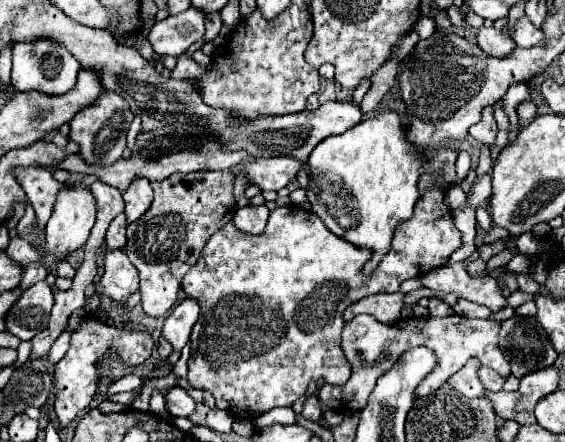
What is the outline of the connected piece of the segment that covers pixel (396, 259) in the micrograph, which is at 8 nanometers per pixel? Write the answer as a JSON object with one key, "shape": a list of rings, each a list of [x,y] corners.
{"shape":[[[441,147],[421,167],[421,173],[441,173],[441,179],[423,193],[415,205],[413,217],[401,221],[395,227],[389,251],[379,261],[379,267],[371,275],[363,275],[363,265],[371,259],[373,251],[355,247],[345,239],[333,235],[317,215],[297,207],[277,207],[269,215],[269,223],[261,235],[241,233],[233,221],[221,227],[207,241],[197,263],[185,273],[183,289],[187,297],[197,299],[201,313],[191,333],[191,357],[189,357],[189,383],[195,389],[207,389],[213,393],[219,409],[233,411],[257,411],[257,415],[273,407],[291,407],[297,399],[303,399],[307,385],[313,379],[325,379],[325,383],[341,385],[349,379],[351,367],[341,351],[343,311],[359,297],[373,293],[395,293],[405,279],[421,277],[431,269],[445,265],[455,249],[461,247],[461,233],[453,225],[451,209],[445,205],[445,191],[457,183],[455,161],[457,149]]]}

